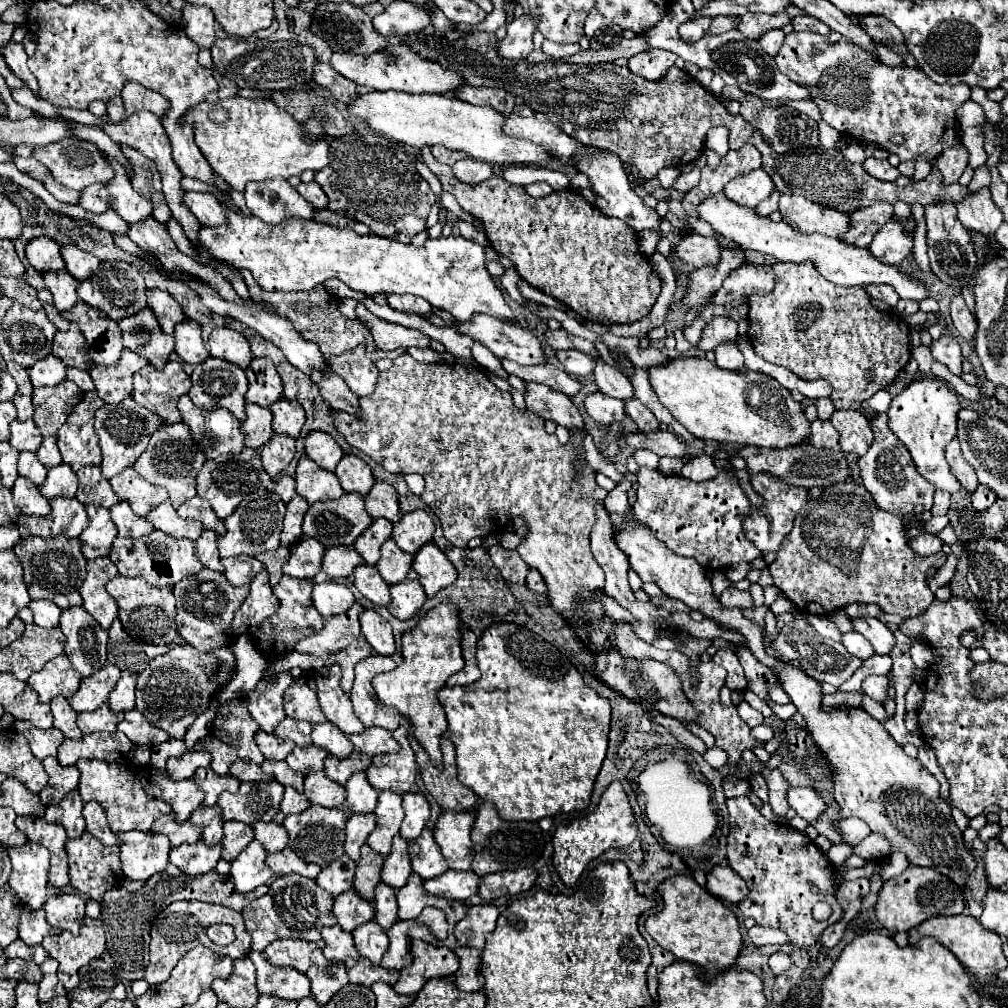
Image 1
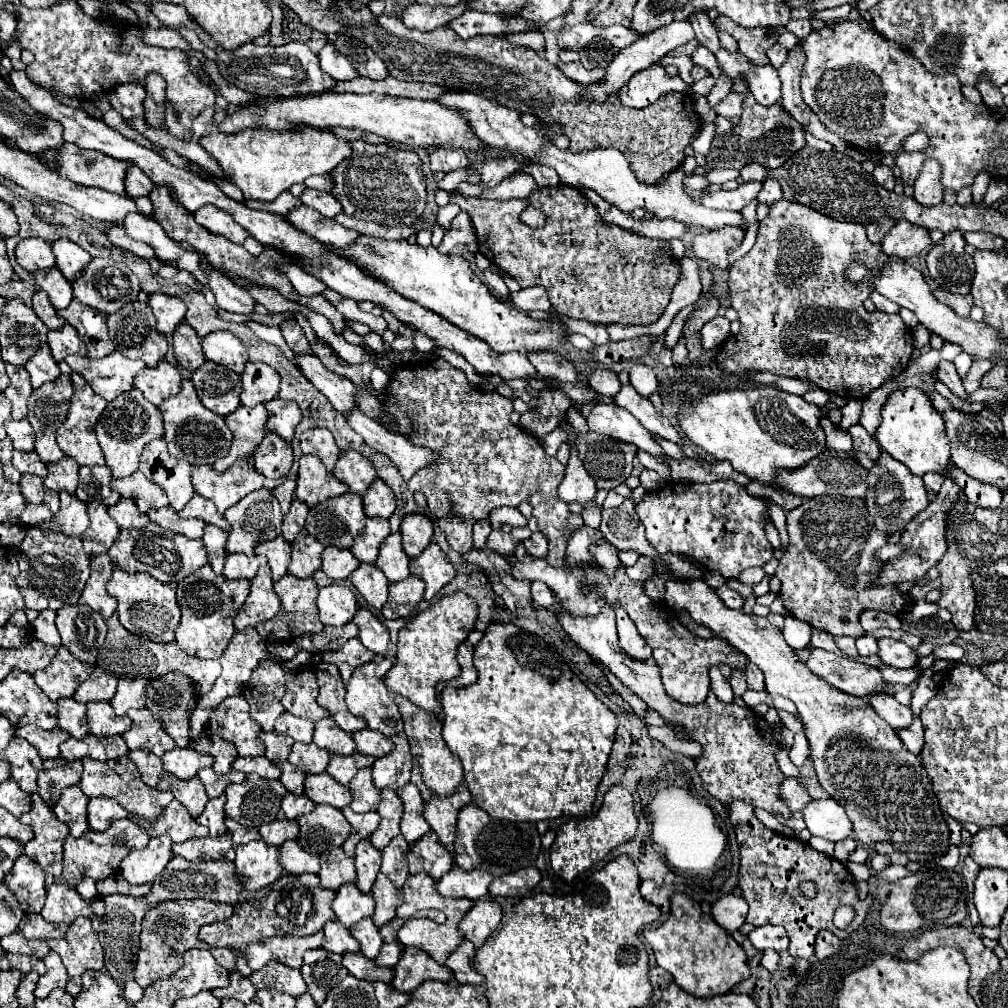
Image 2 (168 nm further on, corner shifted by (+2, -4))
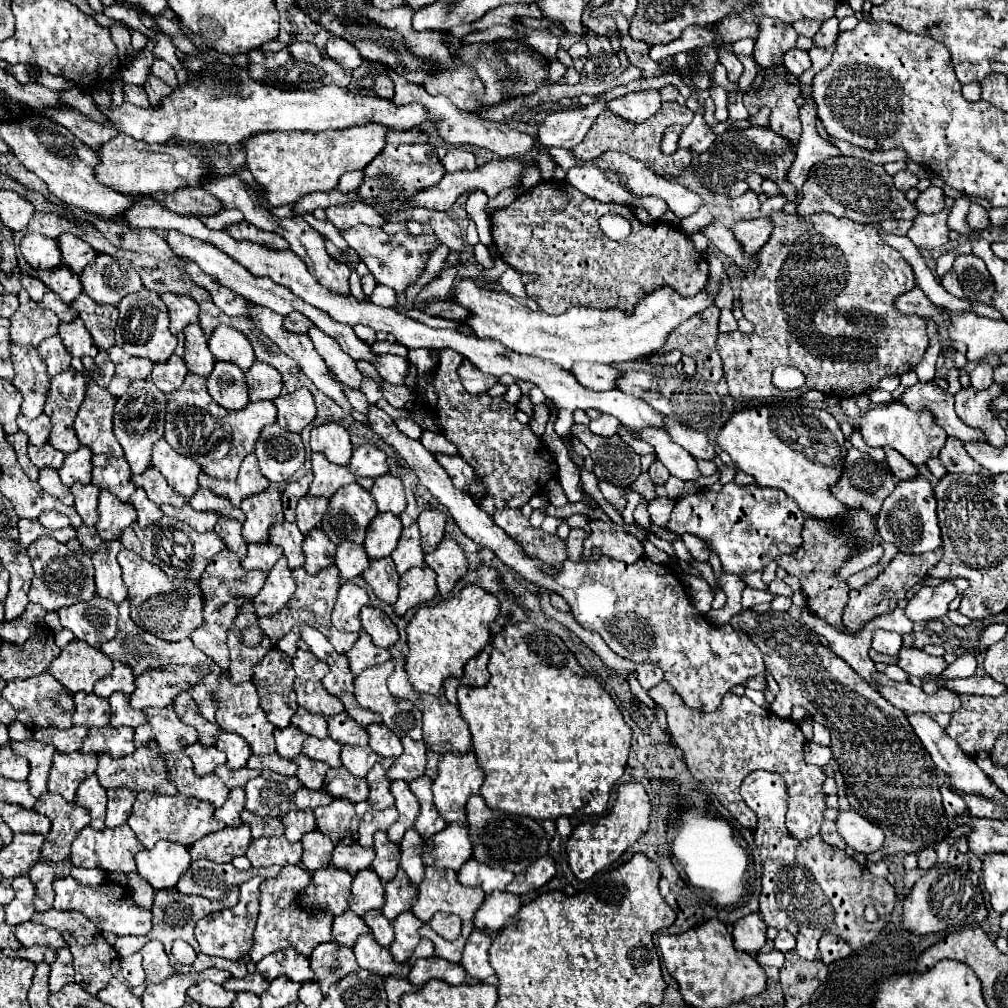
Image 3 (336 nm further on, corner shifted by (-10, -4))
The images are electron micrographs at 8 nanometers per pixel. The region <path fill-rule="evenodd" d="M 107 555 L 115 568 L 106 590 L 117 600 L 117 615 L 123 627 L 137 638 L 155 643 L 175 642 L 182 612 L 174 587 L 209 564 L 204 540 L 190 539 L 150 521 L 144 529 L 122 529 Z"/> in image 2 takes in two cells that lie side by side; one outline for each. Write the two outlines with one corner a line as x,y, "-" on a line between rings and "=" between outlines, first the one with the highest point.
150,521
144,529
122,529
107,555
113,567
123,569
126,573
145,572
162,583
173,587
209,564
209,557
203,539
190,539
180,533
174,533
=
113,569
106,584
109,595
117,600
117,615
123,627
137,638
155,643
175,642
176,629
180,624
181,610
175,596
175,588
162,583
145,572
126,573
123,569

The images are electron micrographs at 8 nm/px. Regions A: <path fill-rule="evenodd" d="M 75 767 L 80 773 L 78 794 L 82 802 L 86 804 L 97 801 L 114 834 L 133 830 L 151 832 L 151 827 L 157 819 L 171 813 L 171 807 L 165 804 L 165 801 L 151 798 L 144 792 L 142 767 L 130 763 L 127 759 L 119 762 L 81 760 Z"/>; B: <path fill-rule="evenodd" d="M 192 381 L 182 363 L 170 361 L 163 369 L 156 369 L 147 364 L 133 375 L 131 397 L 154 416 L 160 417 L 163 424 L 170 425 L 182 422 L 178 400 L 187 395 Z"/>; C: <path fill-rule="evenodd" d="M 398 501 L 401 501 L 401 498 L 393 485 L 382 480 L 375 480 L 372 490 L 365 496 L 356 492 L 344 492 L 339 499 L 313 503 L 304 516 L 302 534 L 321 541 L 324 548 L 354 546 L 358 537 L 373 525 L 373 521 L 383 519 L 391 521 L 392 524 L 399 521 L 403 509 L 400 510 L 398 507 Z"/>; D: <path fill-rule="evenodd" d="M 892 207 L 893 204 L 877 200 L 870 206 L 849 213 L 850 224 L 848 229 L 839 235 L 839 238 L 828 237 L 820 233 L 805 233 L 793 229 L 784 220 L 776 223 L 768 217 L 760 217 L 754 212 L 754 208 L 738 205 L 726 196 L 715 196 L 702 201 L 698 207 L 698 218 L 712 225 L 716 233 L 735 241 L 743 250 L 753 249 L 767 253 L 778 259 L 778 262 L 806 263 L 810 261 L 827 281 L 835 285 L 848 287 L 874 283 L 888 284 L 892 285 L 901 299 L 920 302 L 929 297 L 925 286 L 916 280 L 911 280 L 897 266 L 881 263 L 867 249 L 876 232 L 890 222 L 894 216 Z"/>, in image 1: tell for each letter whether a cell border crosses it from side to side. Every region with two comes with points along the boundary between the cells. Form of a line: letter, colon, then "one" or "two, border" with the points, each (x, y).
A: one
B: one
C: two, border (365, 496), (365, 510), (375, 519)
D: two, border (839, 237), (844, 242), (866, 248)

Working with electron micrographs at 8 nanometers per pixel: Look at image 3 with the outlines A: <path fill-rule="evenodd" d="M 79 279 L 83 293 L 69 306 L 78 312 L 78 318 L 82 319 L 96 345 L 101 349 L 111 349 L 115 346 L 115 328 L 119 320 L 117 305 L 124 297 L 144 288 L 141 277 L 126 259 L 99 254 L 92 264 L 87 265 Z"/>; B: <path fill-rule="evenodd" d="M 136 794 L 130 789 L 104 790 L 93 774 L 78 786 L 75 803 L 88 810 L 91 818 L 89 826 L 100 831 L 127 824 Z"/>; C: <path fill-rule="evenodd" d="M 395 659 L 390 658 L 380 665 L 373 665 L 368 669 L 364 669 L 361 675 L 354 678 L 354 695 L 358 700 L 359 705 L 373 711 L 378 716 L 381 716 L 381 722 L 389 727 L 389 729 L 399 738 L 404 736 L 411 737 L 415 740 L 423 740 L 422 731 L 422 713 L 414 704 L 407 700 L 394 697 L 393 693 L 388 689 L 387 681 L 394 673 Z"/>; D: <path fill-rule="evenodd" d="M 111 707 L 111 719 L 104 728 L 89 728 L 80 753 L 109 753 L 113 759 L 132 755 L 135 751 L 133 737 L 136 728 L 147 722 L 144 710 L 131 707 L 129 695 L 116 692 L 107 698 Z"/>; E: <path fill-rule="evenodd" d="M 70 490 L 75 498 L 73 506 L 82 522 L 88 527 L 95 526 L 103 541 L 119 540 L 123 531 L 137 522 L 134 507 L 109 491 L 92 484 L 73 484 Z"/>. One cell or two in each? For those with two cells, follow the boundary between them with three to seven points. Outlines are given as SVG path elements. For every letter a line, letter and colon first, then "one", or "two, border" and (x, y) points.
A: two, border (83, 292), (95, 302), (116, 306)
B: two, border (107, 790), (104, 814), (105, 827)
C: one
D: two, border (109, 725), (130, 726), (134, 730)
E: two, border (100, 490), (97, 506), (99, 516), (95, 526)

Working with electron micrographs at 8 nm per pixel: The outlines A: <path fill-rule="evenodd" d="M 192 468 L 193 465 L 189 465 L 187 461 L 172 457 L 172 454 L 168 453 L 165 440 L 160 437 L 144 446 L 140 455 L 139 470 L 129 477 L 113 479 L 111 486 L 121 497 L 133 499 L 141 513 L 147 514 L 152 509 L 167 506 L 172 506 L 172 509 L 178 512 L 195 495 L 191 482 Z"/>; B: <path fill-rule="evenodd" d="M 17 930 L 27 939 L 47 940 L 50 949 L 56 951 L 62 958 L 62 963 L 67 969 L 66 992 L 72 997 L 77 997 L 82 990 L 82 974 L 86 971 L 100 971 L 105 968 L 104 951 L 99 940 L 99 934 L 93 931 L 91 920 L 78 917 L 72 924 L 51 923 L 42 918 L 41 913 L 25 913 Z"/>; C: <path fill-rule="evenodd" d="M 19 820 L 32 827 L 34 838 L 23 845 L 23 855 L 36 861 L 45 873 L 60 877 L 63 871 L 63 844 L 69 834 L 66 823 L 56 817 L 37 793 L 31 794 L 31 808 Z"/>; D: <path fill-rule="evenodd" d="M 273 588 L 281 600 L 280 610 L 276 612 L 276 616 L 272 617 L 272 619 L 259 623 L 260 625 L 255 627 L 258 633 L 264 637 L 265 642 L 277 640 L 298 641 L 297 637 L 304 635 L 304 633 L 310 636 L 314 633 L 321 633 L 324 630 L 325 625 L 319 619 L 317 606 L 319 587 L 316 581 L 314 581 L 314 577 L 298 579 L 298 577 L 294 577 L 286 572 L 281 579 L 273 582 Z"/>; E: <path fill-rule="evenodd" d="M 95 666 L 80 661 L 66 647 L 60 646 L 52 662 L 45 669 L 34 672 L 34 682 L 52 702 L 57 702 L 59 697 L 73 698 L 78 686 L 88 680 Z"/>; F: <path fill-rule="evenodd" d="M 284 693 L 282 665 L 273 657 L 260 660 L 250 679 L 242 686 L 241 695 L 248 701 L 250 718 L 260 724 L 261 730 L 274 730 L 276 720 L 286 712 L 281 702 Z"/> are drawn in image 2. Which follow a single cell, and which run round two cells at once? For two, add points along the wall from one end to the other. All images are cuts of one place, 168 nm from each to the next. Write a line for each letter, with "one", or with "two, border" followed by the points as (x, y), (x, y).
A: two, border (139, 470), (162, 489), (169, 505)
B: two, border (70, 924), (62, 937), (47, 940)
C: one
D: one
E: one
F: one

